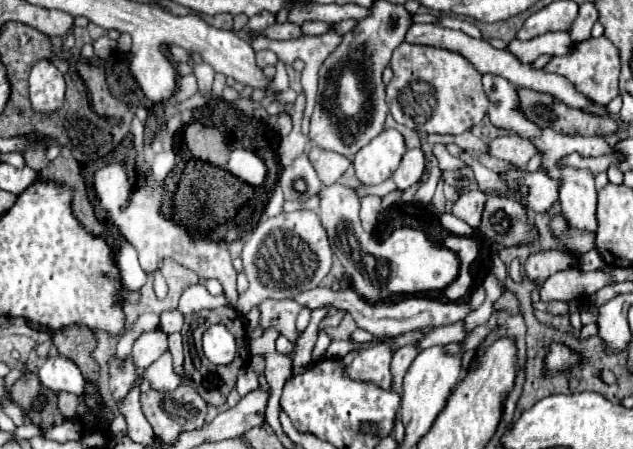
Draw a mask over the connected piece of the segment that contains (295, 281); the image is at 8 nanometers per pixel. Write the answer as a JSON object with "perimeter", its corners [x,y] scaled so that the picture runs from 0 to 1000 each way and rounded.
{"perimeter":[[[496,470],[442,474],[414,492],[392,523],[382,555],[382,586],[395,639],[389,653],[376,657],[373,688],[389,702],[417,666],[461,666],[477,648],[502,639],[521,604],[524,555]]]}

